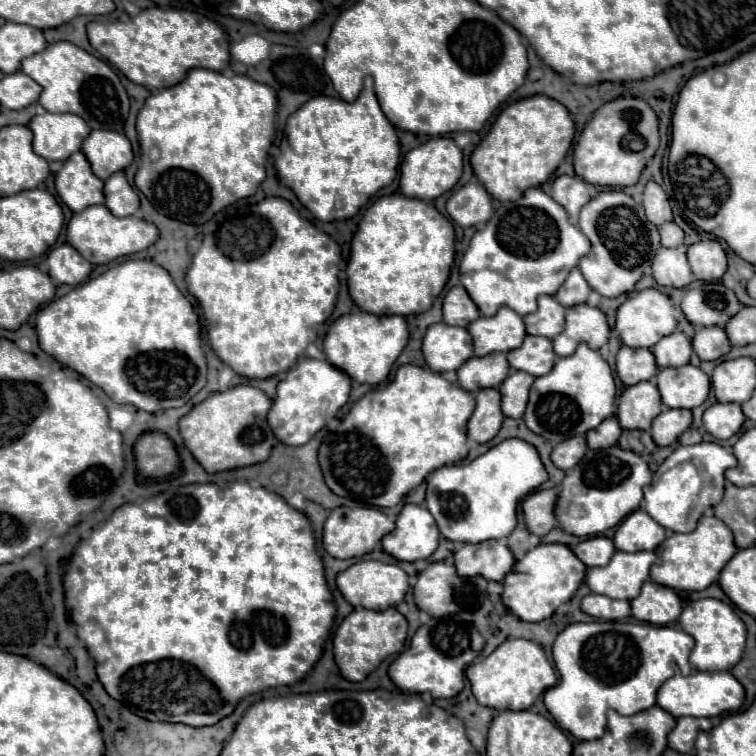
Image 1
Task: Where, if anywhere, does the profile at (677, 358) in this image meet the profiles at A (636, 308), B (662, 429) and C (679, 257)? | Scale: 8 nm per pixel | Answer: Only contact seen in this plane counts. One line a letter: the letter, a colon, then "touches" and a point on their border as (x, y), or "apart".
A: touches (662, 338)
B: apart
C: apart

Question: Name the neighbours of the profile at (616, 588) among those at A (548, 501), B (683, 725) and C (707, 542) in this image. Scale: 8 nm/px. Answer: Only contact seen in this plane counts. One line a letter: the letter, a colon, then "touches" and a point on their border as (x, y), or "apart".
A: apart
B: apart
C: touches (652, 564)

